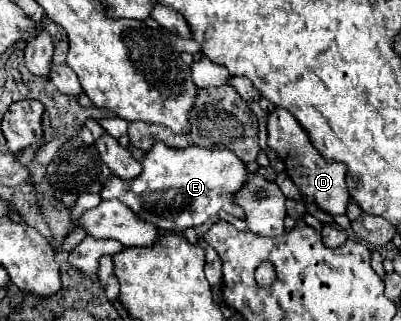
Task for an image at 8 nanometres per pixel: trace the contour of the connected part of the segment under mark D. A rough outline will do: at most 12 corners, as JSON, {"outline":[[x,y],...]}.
{"outline":[[285,108],[269,112],[267,146],[303,204],[345,214],[345,166],[327,162]]}

